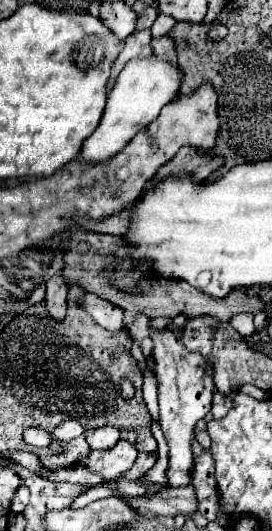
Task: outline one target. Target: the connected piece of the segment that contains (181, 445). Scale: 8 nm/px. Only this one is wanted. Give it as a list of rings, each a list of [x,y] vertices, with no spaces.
[[[150,326],[150,338],[154,342],[154,350],[152,350],[152,356],[156,360],[154,372],[160,380],[160,388],[158,388],[160,426],[162,426],[164,438],[168,442],[166,478],[168,478],[170,488],[192,486],[192,470],[194,470],[192,442],[196,440],[194,428],[196,428],[196,422],[202,420],[210,412],[212,390],[214,390],[214,382],[210,376],[210,364],[200,354],[186,352],[186,348],[182,348],[180,338],[170,328],[156,330]]]

